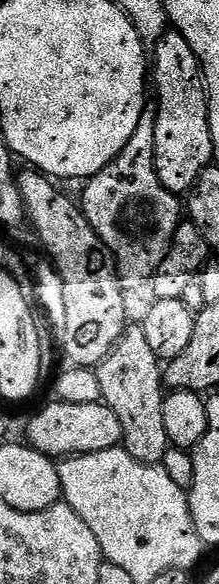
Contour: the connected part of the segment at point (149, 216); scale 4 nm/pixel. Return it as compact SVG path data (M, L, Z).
M146 106L139 118L139 126L135 126L135 134L131 134L131 142L123 146L123 150L99 174L90 176L84 185L85 193L79 196L81 211L85 213L87 222L95 230L95 234L109 247L109 253L116 260L118 269L130 268L141 276L152 277L157 267L163 262L177 227L183 222L183 204L178 193L167 190L163 182L159 182L159 174L155 170L155 122L157 109Z

